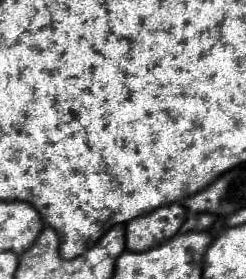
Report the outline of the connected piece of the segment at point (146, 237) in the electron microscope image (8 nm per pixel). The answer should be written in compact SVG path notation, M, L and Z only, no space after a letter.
M167 204L127 222L127 250L143 252L173 238L185 222L187 210L181 204Z

